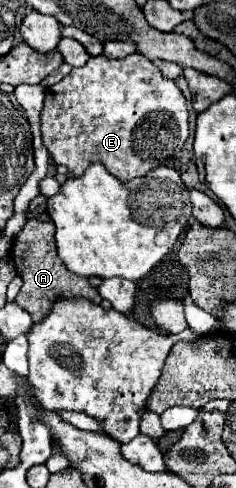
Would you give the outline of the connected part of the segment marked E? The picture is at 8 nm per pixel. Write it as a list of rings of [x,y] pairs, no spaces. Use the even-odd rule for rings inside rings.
[[[139,53],[125,59],[109,59],[105,55],[91,57],[87,65],[71,69],[67,77],[45,91],[45,107],[41,113],[43,143],[57,165],[65,165],[73,175],[81,175],[89,163],[103,163],[117,179],[131,181],[147,175],[151,169],[173,159],[189,135],[187,103],[175,81],[161,77],[161,71]]]

